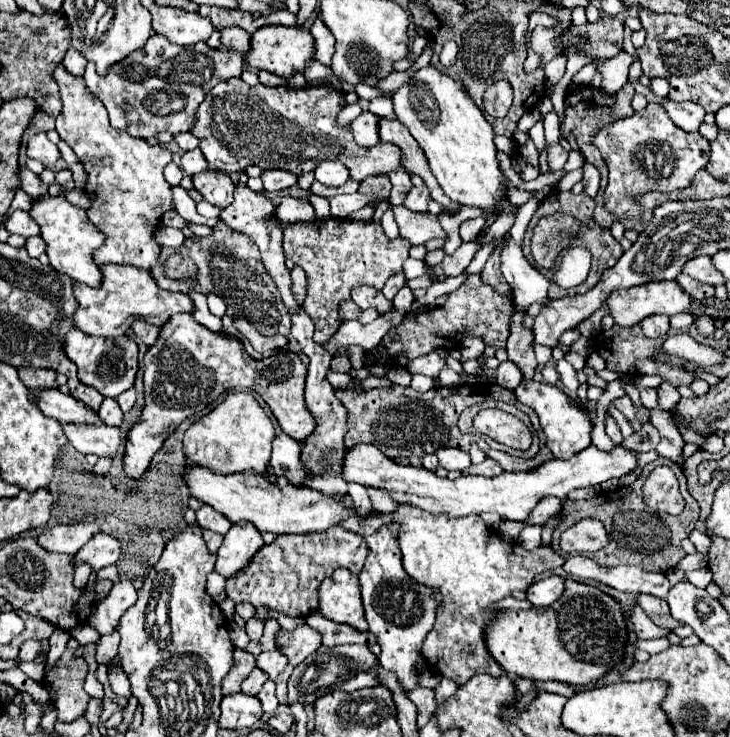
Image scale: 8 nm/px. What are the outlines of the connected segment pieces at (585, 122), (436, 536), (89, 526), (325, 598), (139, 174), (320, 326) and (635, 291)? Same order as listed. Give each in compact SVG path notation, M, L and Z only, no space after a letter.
M627 82L617 94L607 94L603 90L597 90L597 88L579 88L571 94L567 94L567 100L565 100L565 122L563 122L563 128L561 128L561 134L563 136L569 136L573 134L577 144L579 144L579 150L583 152L585 160L593 166L599 168L599 174L601 174L601 188L599 188L599 194L595 196L595 222L603 228L609 228L615 220L618 218L611 214L611 212L605 212L605 206L603 206L603 192L605 192L605 184L607 184L607 165L603 162L601 154L599 152L593 152L593 130L599 128L599 124L611 124L613 120L621 120L621 118L627 118L633 114L633 108L631 108L631 98L633 98L635 90L633 86Z
M401 504L391 514L373 514L369 518L361 518L355 510L351 512L353 516L339 526L359 536L369 536L387 522L399 522L399 548L403 552L405 572L421 584L439 586L441 592L437 594L437 600L441 600L443 606L421 648L429 666L437 668L445 678L451 678L457 684L465 684L471 676L483 672L491 676L503 674L501 666L489 656L483 640L485 620L495 614L487 606L509 596L511 590L527 590L537 574L551 570L553 566L563 566L565 558L553 548L539 546L533 552L525 550L519 542L503 542L477 514L451 520L445 514L429 514L409 504Z
M73 522L43 532L39 544L49 552L77 554L97 532L101 532L101 528L93 522Z
M337 568L333 576L329 576L329 580L321 582L317 612L327 620L349 624L359 632L365 632L367 622L361 604L359 578L345 568Z
M63 64L57 66L53 78L59 84L63 102L63 110L57 116L57 132L75 150L89 174L85 192L91 198L91 208L87 218L105 234L105 244L93 252L93 260L97 266L113 262L149 270L159 256L153 232L161 216L173 210L171 186L163 178L163 168L171 162L173 154L163 146L149 146L145 140L111 128L101 100L85 88L83 78L71 76Z
M273 216L273 220L277 220L277 224L281 224L283 228L283 250L285 256L289 256L293 260L295 266L301 266L307 274L307 300L303 302L303 308L307 308L305 312L309 314L309 318L315 324L315 334L313 340L317 340L317 344L327 342L337 328L343 324L341 316L339 316L339 304L343 300L351 300L351 290L355 286L367 284L373 286L377 290L381 290L387 282L387 278L391 278L393 274L403 272L403 262L409 258L409 240L397 236L395 240L387 238L381 222L379 220L355 220L351 222L349 218L329 218L329 220L313 220L313 222L281 222L277 216Z
M649 282L649 284L641 284L641 286L633 286L633 288L619 288L613 290L611 296L605 300L605 306L609 308L609 314L613 316L617 326L629 328L639 324L643 318L651 316L651 314L681 314L685 310L693 310L695 302L679 288L677 282Z

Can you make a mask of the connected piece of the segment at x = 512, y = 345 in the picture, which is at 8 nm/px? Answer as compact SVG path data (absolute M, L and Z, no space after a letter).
M515 308L513 322L511 322L511 336L507 340L507 354L509 354L509 362L519 366L523 380L531 380L537 370L537 360L535 360L535 354L531 348L533 332L525 330L521 326L523 318L525 318L525 314L519 308Z

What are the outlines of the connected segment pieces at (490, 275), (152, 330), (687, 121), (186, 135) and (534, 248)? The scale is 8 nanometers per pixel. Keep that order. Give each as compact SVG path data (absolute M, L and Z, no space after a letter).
M503 244L491 254L491 258L487 260L487 264L485 264L483 272L481 272L481 278L483 278L485 284L493 286L495 290L499 290L499 292L503 292L503 294L509 294L511 288L505 284L505 280L503 280L503 276L501 276L501 270L499 270L499 264L501 264L501 262L499 262L499 252L501 252L501 248L503 248Z
M135 320L135 324L131 326L131 330L133 330L135 336L137 336L143 344L147 344L147 346L151 346L151 344L157 340L157 334L159 334L159 328L157 328L157 326L149 326L149 324L145 324L143 320Z
M661 100L661 106L665 108L667 116L687 132L697 132L697 128L703 124L705 110L699 104L693 102L673 102L673 100Z
M183 132L174 137L175 142L184 151L191 151L199 146L199 140L191 132Z
M561 212L541 218L533 228L531 238L531 254L535 262L543 268L553 268L553 260L569 245L571 234L576 234L578 230L579 222Z

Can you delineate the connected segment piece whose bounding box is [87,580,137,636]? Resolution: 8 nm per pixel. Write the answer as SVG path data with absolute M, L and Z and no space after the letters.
M121 580L114 584L108 596L95 606L91 618L87 620L89 626L93 626L101 636L111 634L123 616L137 601L137 590L129 580Z

